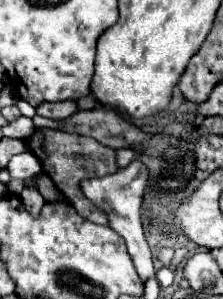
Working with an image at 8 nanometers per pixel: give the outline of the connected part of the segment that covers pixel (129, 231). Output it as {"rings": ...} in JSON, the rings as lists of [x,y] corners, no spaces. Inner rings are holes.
{"rings":[[[138,157],[128,167],[122,167],[122,169],[118,169],[116,173],[108,175],[108,177],[82,181],[84,195],[108,213],[110,227],[126,241],[128,253],[130,253],[130,257],[134,261],[134,267],[136,267],[142,281],[148,281],[150,277],[156,275],[156,267],[154,267],[154,261],[152,261],[152,251],[146,243],[142,223],[140,223],[140,203],[142,203],[142,193],[144,193],[146,181],[148,181],[148,171],[144,169],[144,163]]]}

